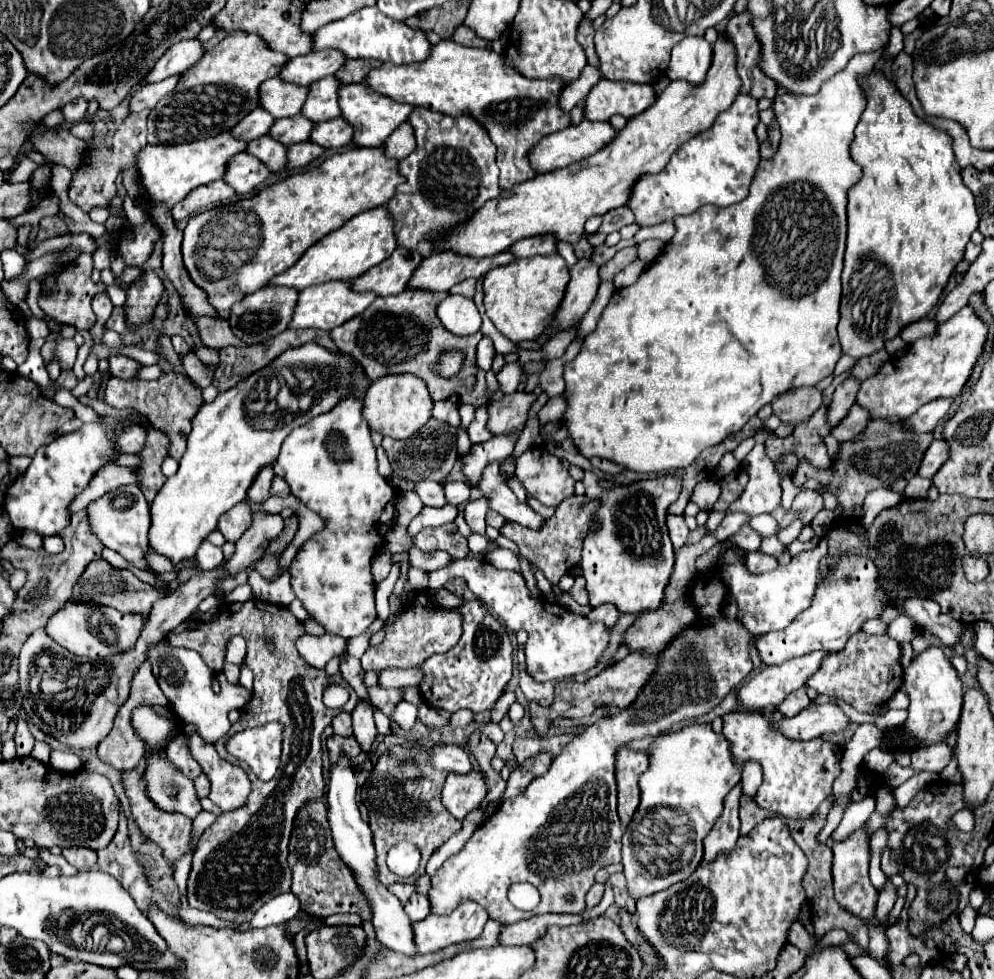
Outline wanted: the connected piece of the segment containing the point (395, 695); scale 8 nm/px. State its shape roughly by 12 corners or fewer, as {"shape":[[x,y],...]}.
{"shape":[[370,687],[372,703],[392,715],[394,703],[402,699],[398,689]]}

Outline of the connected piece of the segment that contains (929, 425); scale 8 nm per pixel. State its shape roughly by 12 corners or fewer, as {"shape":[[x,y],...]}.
{"shape":[[954,399],[926,403],[902,427],[928,433],[948,415]]}

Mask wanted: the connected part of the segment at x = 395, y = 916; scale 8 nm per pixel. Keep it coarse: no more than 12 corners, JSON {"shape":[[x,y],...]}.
{"shape":[[330,769],[328,823],[340,859],[370,903],[376,939],[414,955],[410,917],[378,879],[354,769]]}

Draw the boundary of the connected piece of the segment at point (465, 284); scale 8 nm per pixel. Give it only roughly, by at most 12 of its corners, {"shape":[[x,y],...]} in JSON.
{"shape":[[476,279],[454,285],[448,293],[472,297],[476,293]]}

